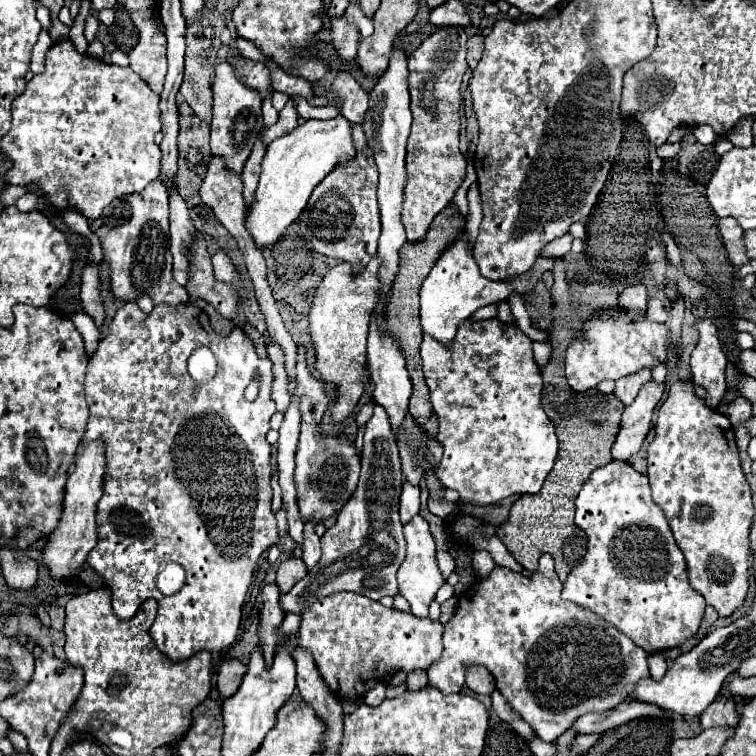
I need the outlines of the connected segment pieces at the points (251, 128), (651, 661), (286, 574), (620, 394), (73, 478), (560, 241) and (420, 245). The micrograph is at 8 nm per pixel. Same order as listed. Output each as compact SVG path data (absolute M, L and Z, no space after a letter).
M224 61L216 65L216 77L212 83L212 93L214 93L214 105L212 105L212 123L210 123L210 151L212 155L218 155L224 159L224 167L240 175L246 159L250 157L250 151L264 127L262 123L262 101L260 95L246 85L242 85L234 77L234 67Z
M650 653L648 655L648 669L650 669L654 679L662 679L666 673L666 667L668 665L666 665L666 659L662 653Z
M288 557L280 563L278 571L276 571L276 585L280 587L282 593L288 593L300 579L304 579L306 575L306 565L302 559L296 557Z
M638 371L636 375L628 375L626 379L618 379L618 381L616 381L616 391L614 391L614 395L616 395L624 405L630 405L630 403L636 399L638 391L642 389L642 385L648 383L650 379L652 379L652 373L650 373L650 371Z
M96 439L96 441L88 443L78 453L74 471L68 475L60 525L46 539L46 549L42 551L44 563L50 569L50 575L56 577L56 579L70 577L70 573L86 561L88 553L94 549L94 545L98 541L98 533L96 533L96 505L98 505L100 497L102 497L102 483L104 483L104 471L106 471L104 463L106 463L106 459L104 459L104 441Z
M568 233L560 238L556 238L544 246L540 256L562 258L571 250L572 241L573 236Z
M448 205L444 211L440 211L440 215L436 215L436 219L432 221L430 229L428 229L428 235L422 239L422 241L407 242L400 250L400 270L396 279L394 279L394 285L392 285L392 291L390 291L390 297L388 297L388 333L398 341L400 349L402 349L402 355L406 359L406 369L410 373L410 381L412 381L412 399L410 399L410 413L412 417L416 419L416 423L420 427L424 427L424 431L432 437L438 435L438 427L432 427L428 425L432 415L434 415L434 409L430 405L430 395L428 395L428 387L424 383L424 375L422 375L422 361L420 361L420 339L422 339L422 327L420 327L420 319L418 319L418 291L420 291L420 285L422 281L426 279L426 275L430 273L432 265L438 261L442 249L446 249L452 239L456 239L462 231L462 217L460 213Z

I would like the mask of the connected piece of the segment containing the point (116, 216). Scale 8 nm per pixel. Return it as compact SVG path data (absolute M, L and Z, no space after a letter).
M160 181L150 183L142 191L142 195L128 195L126 199L112 201L102 211L102 215L90 223L90 229L100 239L104 263L110 265L114 297L122 301L134 301L142 295L148 295L156 305L158 303L170 303L170 305L188 303L186 289L180 287L172 279L172 253L170 253L170 243L168 243L168 195L166 195L166 189L160 185Z

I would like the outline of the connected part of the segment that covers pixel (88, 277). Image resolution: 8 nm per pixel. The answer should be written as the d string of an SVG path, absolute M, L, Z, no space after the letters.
M84 265L80 299L82 299L84 313L90 315L94 319L98 331L102 331L102 323L106 319L106 311L104 311L104 303L102 303L100 289L98 289L98 265L92 265L92 267Z

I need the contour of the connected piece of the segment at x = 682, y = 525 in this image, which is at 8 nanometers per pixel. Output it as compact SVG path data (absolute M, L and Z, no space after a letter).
M678 381L670 387L668 399L660 407L656 435L648 447L648 479L654 501L666 513L676 545L684 553L688 565L688 581L692 589L704 595L718 617L730 617L746 599L750 579L754 573L754 553L750 549L750 523L754 517L754 503L750 485L740 469L736 439L728 417L704 407L704 401L694 395L694 383Z

